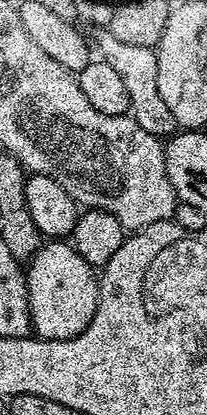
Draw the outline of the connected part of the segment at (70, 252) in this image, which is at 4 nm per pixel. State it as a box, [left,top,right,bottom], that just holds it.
[25,239,99,341]

